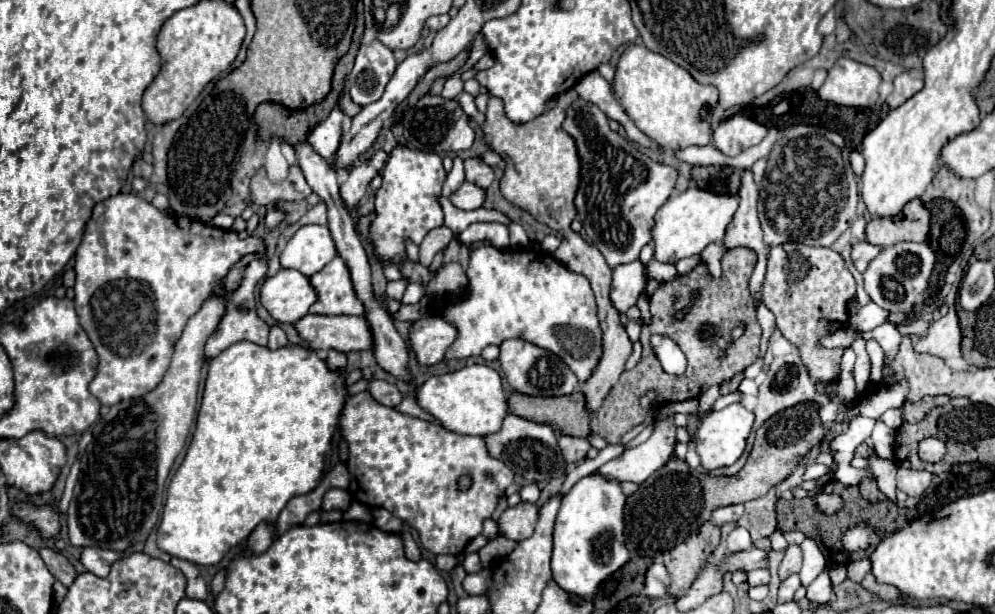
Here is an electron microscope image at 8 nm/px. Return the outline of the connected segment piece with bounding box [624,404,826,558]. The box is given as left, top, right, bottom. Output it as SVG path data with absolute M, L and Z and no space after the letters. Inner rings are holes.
M800 404L776 414L756 432L756 442L748 460L744 468L734 476L710 476L700 474L698 470L692 474L690 466L672 454L672 458L660 470L656 470L656 474L652 474L652 478L642 482L638 490L626 498L624 538L630 554L650 558L662 554L670 550L676 540L684 540L688 534L696 532L700 524L710 520L712 510L730 504L744 504L764 496L772 486L794 472L796 464L814 444L822 440L824 432L826 430L820 426L816 406Z

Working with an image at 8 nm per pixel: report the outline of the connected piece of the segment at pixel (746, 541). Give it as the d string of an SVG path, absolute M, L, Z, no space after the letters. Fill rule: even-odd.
M736 526L730 534L728 534L728 544L736 544L736 550L748 550L750 548L750 534L746 528Z

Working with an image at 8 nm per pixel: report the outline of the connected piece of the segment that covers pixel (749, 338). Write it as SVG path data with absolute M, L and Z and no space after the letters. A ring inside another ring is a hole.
M732 248L722 258L722 276L712 278L708 272L708 266L700 262L692 272L660 284L660 288L650 298L650 314L652 322L642 324L640 342L642 342L642 360L638 366L630 372L622 372L618 384L610 390L608 398L604 400L602 408L596 412L596 432L608 442L616 444L622 434L630 432L634 426L642 424L648 416L648 410L640 404L640 398L646 392L656 392L654 408L660 408L668 402L680 402L688 398L698 398L708 386L722 384L724 380L734 378L738 372L746 370L752 362L756 362L760 350L760 338L762 328L756 320L754 302L748 292L748 278L756 266L756 252L748 248ZM698 290L698 298L694 304L690 304L690 292ZM690 306L690 314L684 320L672 320L672 314L680 308ZM746 322L748 328L744 336L736 342L730 342L730 332ZM652 334L666 334L670 336L684 352L688 366L682 376L670 376L662 370L658 358L654 356L650 344ZM726 352L726 356L722 356Z

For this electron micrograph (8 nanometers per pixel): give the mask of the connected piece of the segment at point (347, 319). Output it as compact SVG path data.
M306 314L294 328L312 350L352 352L372 348L372 332L364 316Z

